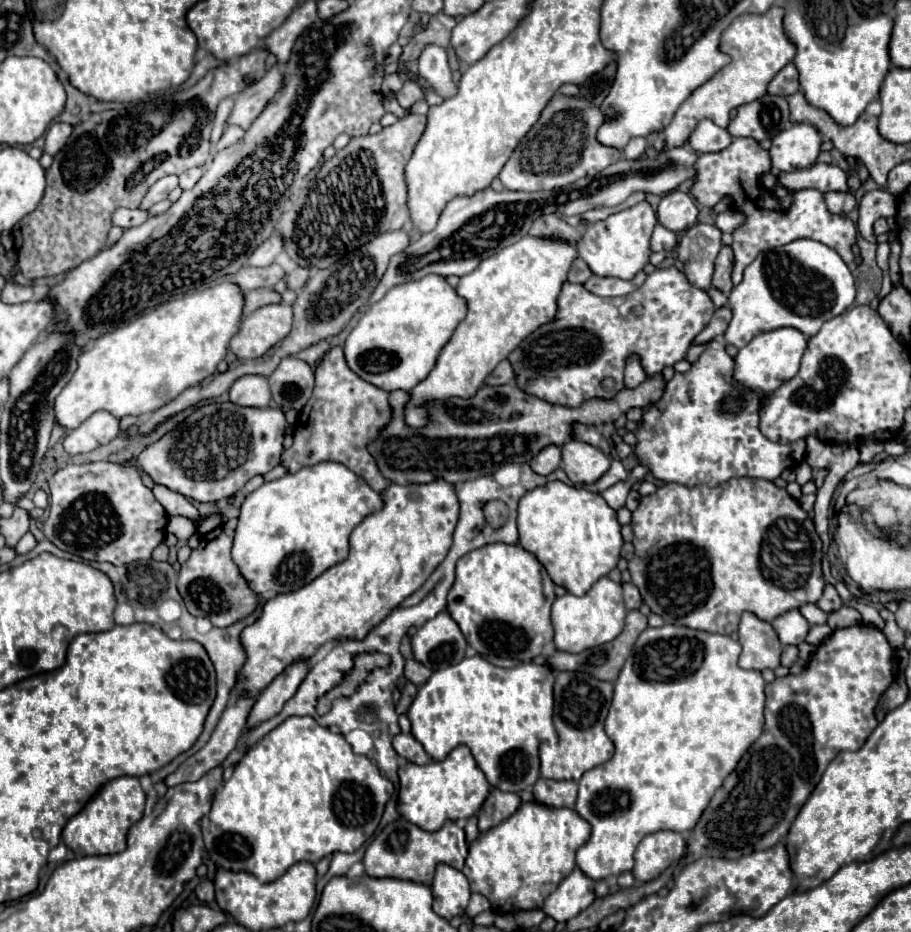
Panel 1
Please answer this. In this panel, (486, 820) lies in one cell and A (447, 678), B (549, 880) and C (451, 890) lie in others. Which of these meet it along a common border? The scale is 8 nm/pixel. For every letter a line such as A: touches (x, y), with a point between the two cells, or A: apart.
A: touches (504, 790)
B: touches (503, 819)
C: apart

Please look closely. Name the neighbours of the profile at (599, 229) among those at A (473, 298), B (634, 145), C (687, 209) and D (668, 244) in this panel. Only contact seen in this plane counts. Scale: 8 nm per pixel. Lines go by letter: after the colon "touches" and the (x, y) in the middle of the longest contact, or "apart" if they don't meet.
A: touches (577, 249)
B: apart
C: touches (657, 217)
D: touches (651, 237)

